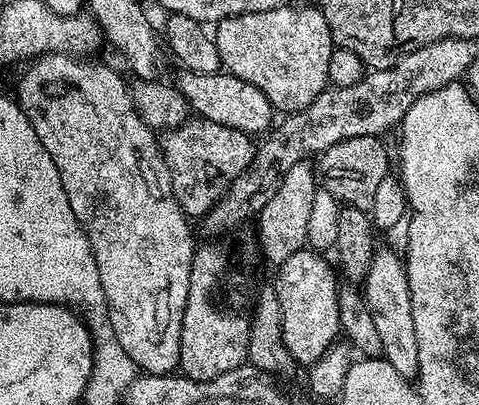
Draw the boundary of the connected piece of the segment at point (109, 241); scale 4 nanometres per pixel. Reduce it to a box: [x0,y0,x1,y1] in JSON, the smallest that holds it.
[18,53,196,377]

